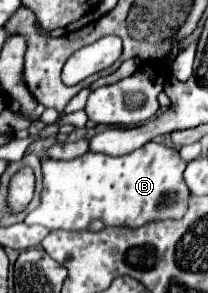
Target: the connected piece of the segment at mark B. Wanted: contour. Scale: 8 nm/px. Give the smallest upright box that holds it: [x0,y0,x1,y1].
[25,142,189,230]

